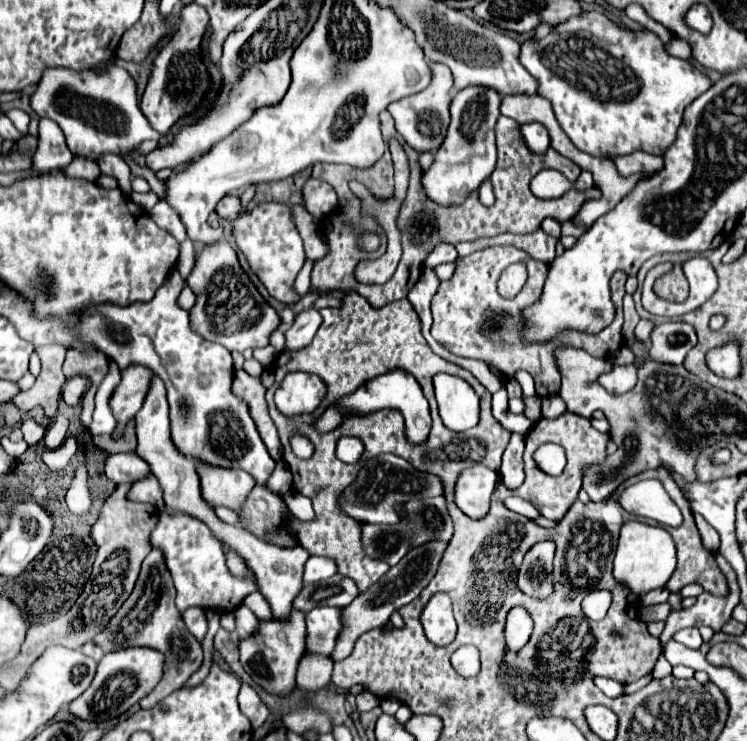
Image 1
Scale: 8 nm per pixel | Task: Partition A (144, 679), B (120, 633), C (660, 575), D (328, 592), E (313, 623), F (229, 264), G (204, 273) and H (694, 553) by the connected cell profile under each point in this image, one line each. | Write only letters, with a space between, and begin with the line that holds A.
A
B
C
D
E
F G
H

